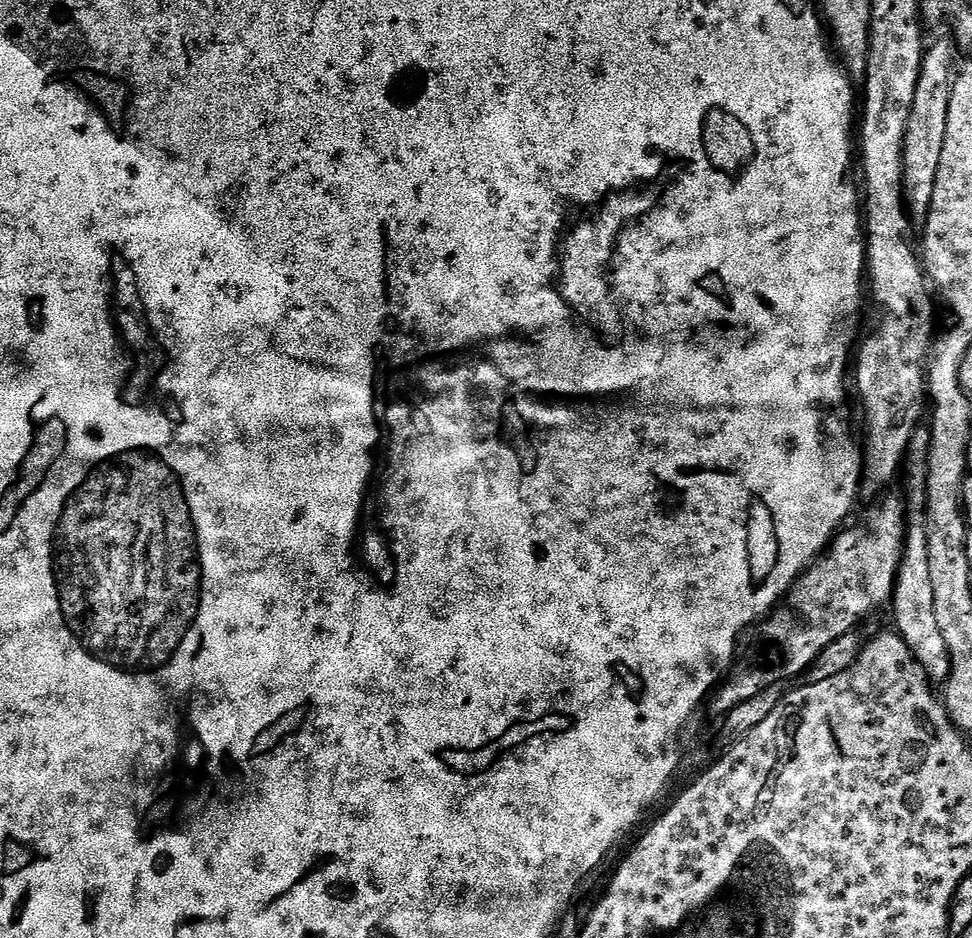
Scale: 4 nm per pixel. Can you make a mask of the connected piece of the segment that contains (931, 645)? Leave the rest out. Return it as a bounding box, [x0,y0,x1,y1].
[890,427,952,681]

